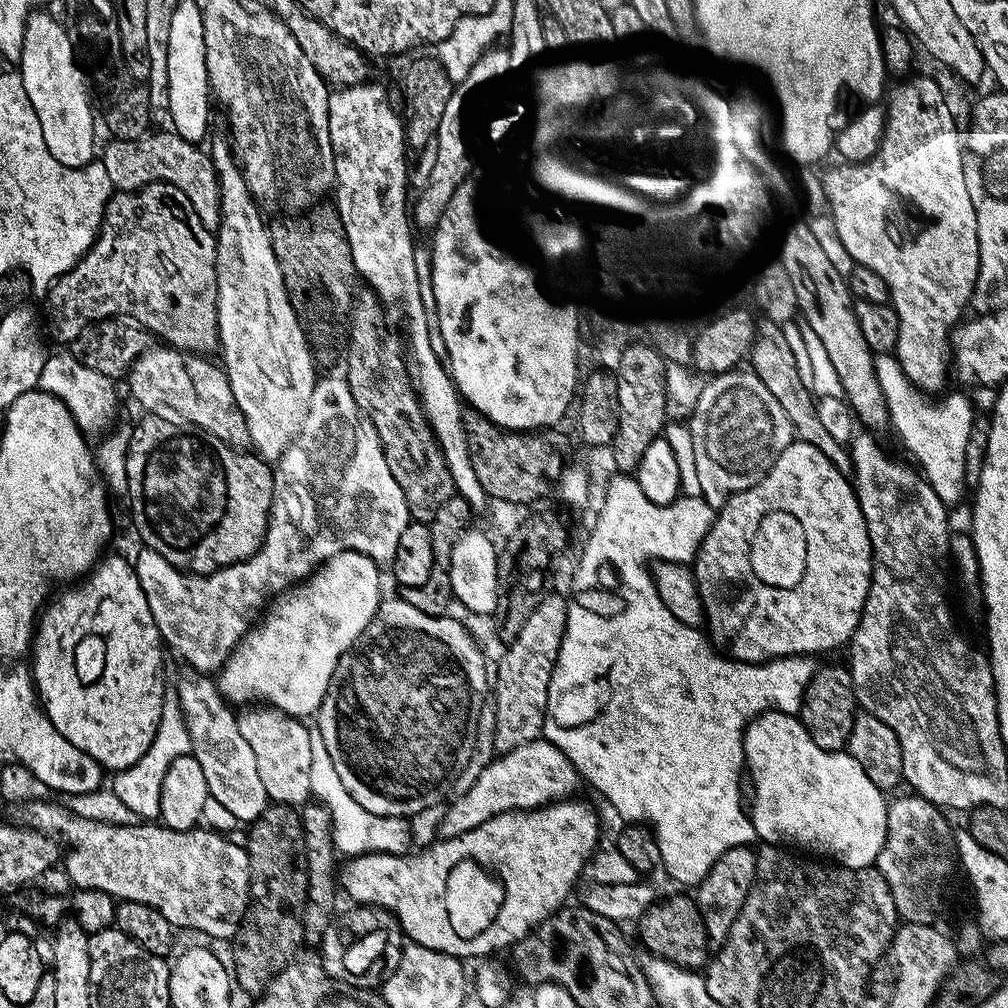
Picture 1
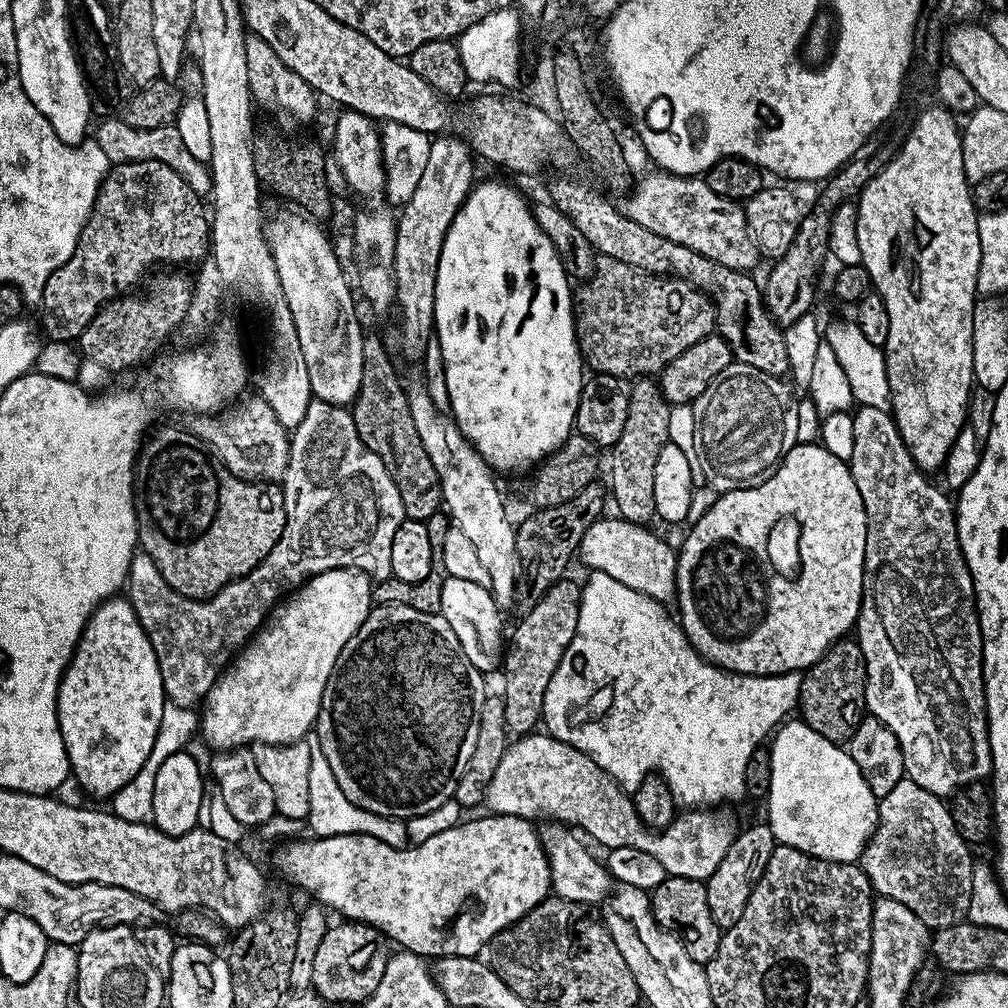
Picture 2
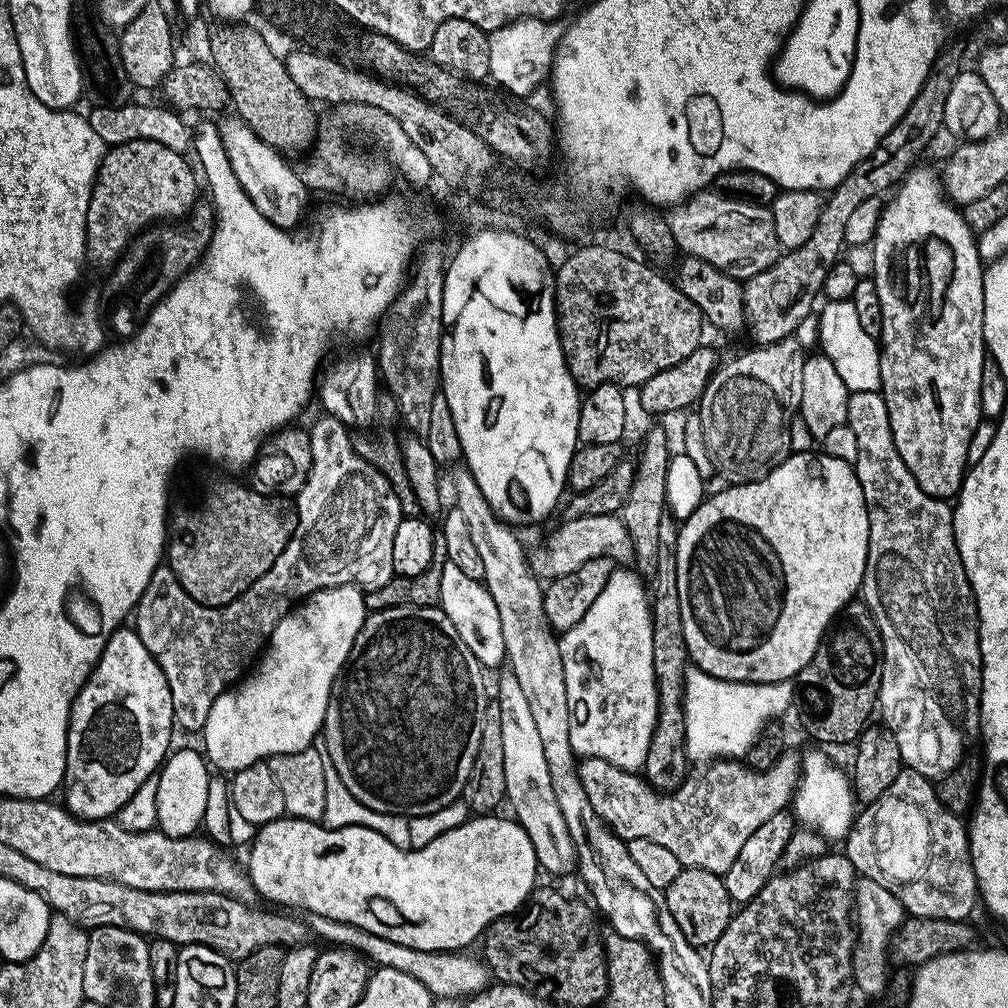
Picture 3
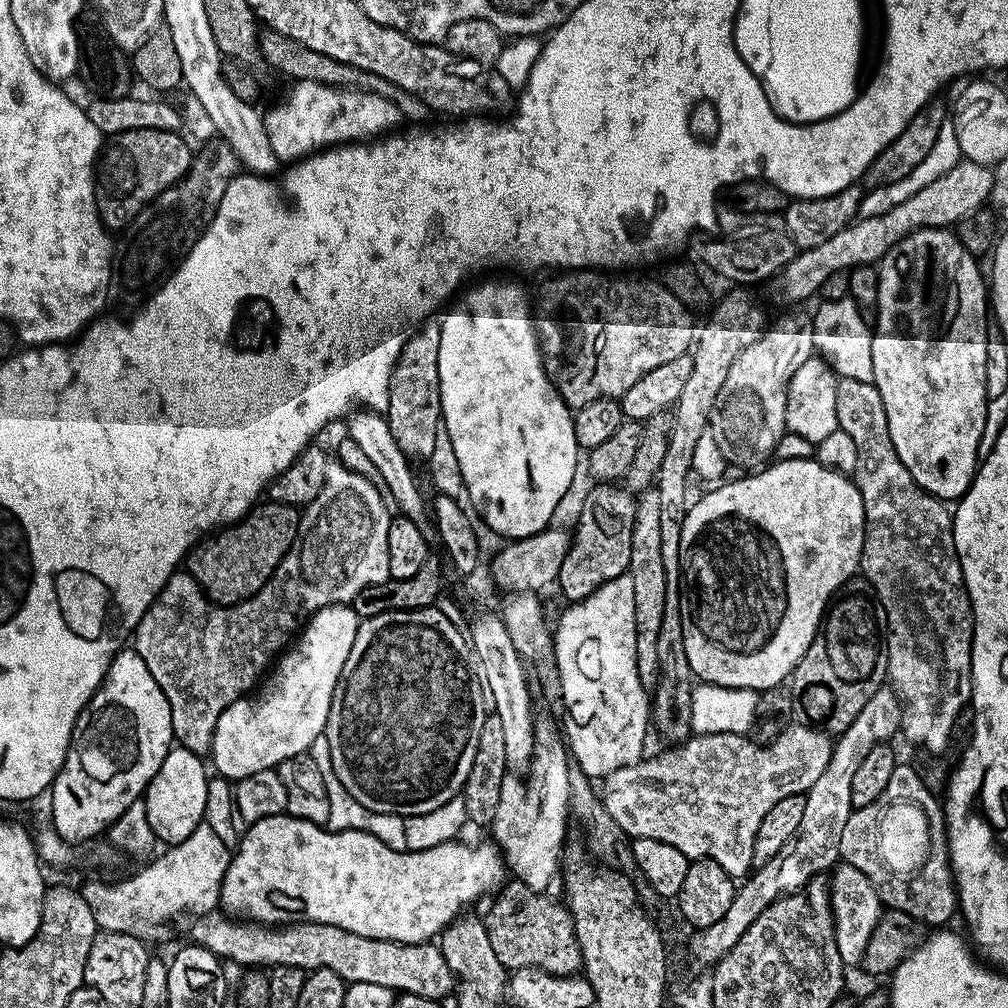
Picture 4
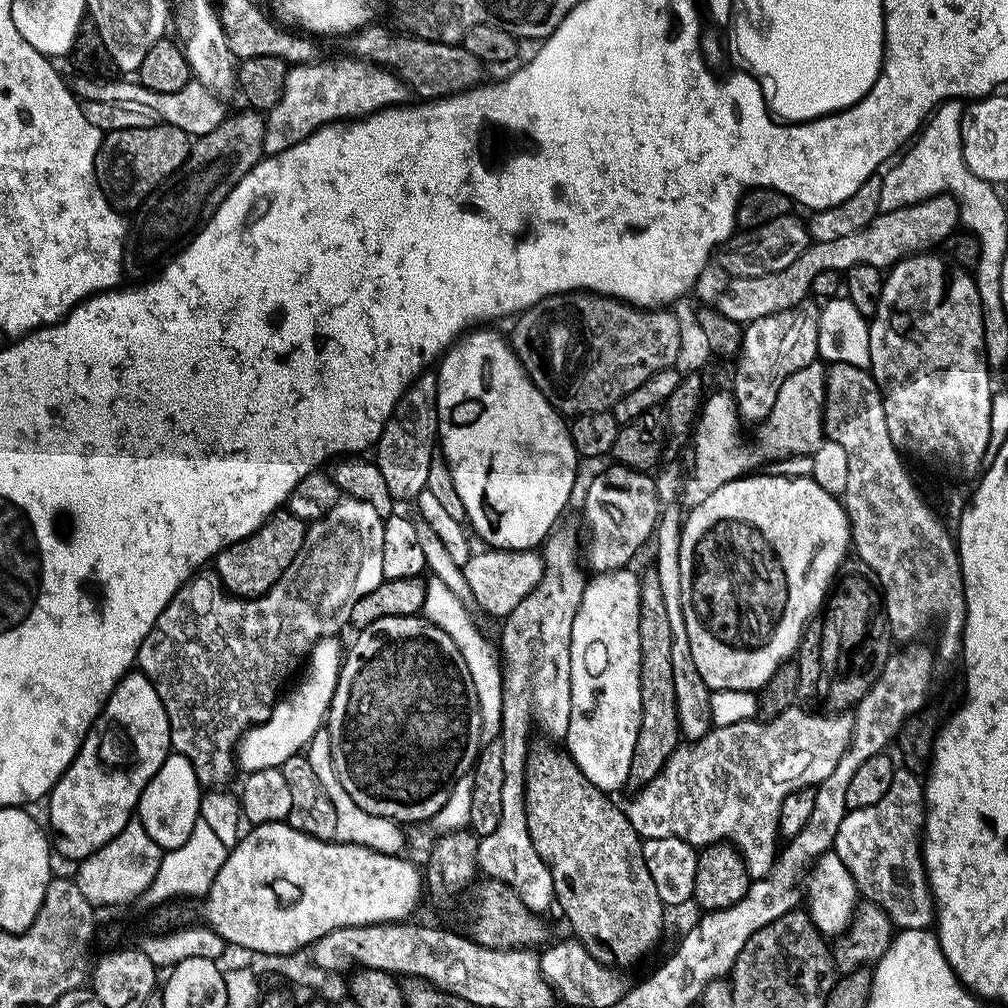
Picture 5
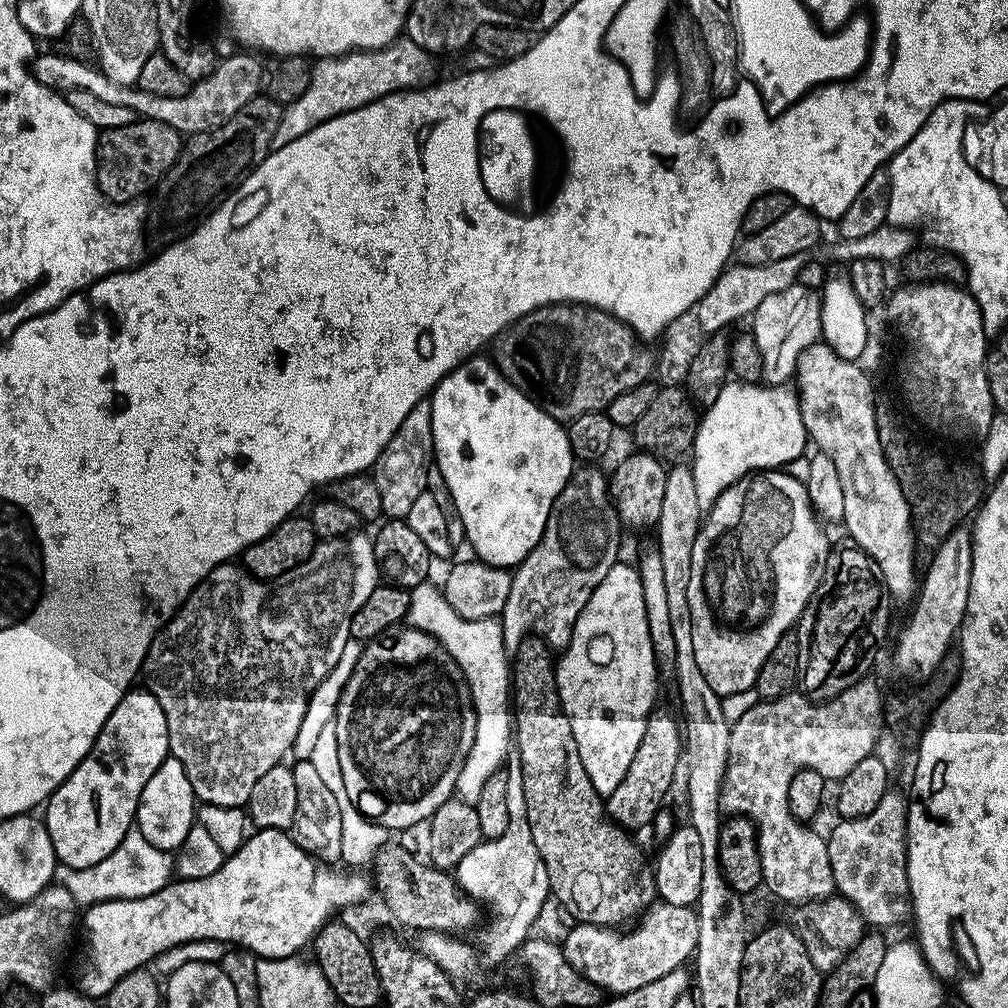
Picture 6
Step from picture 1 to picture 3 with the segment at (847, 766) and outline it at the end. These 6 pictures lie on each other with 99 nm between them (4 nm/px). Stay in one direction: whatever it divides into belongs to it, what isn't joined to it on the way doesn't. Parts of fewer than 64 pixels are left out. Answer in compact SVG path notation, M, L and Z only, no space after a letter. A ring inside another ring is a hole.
M816 750L812 752L802 764L800 783L796 785L796 791L790 800L790 808L795 819L800 820L805 829L819 832L825 841L843 841L848 831L852 828L852 822L858 812L858 804L854 799L852 781L849 773L844 772L827 756L827 751Z

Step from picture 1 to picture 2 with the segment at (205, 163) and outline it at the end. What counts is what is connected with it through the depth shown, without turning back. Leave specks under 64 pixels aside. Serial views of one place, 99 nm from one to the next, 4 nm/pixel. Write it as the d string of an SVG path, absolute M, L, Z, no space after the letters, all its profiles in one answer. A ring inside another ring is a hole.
M111 116L103 119L97 128L95 125L94 139L98 146L102 146L102 154L105 154L111 165L127 164L130 161L160 161L164 165L170 166L200 197L211 193L211 169L205 164L200 164L190 150L186 150L186 146L182 143L182 137L179 136L178 128L174 124L155 127L154 130L138 131L136 127L131 127L121 117Z

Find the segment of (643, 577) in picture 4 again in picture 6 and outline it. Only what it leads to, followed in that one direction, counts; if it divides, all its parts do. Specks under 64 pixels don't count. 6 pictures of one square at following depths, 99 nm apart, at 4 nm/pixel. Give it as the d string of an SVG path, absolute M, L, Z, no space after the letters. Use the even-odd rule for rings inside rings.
M657 711L648 717L646 730L641 734L642 742L636 743L631 749L632 761L628 769L623 769L620 781L611 785L609 796L606 796L606 811L621 828L646 829L653 823L655 815L660 812L668 791L672 788L672 779L676 776L676 767L682 764L682 728L672 716Z

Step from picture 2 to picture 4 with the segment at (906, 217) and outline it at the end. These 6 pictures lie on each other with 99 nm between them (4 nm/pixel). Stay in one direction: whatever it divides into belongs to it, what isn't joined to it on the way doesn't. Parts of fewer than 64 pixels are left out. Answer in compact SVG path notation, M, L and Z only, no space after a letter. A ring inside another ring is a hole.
M920 228L917 232L911 232L909 236L897 242L878 264L880 281L878 282L878 314L872 332L872 383L876 385L878 394L882 394L882 406L886 410L890 442L894 442L894 450L898 454L902 466L906 466L912 480L923 492L928 492L936 499L945 502L956 502L959 501L961 496L965 496L968 487L972 484L972 479L976 476L978 461L982 456L983 427L986 426L987 406L990 399L986 390L986 350L988 349L988 330L990 327L990 292L986 287L985 273L983 276L980 273L979 266L976 264L979 264L977 257L970 255L966 250L966 246L962 246L962 242L957 238L955 231L947 228ZM936 430L942 430L942 434L944 434L944 448L946 448L944 456L936 454L938 452L936 446L942 446L942 440L940 440L940 444L936 442Z

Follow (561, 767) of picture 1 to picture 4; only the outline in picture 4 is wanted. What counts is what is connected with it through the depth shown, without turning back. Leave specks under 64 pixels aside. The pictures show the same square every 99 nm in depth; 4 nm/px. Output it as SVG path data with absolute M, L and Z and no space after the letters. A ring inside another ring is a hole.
M795 722L768 744L757 744L751 735L739 732L696 734L683 744L664 750L668 752L641 758L637 764L603 777L602 801L628 838L654 838L666 842L666 846L682 850L689 861L713 860L733 878L744 878L753 871L754 844L766 814L770 814L770 809L778 806L782 798L801 795L814 786L830 762L833 747L834 740L829 733L811 724Z

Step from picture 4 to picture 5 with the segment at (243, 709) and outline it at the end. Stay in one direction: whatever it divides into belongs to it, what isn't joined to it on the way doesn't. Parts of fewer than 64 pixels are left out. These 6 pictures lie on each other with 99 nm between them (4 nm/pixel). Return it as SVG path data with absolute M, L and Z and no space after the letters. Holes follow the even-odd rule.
M325 638L318 641L312 648L306 661L306 667L299 677L300 685L292 693L289 691L287 695L277 700L268 720L249 728L240 737L234 755L239 767L244 768L245 773L279 768L286 762L286 758L303 753L307 749L316 731L325 723L328 707L334 698L334 690L342 663L342 648L340 652L338 641L339 639L336 638Z

